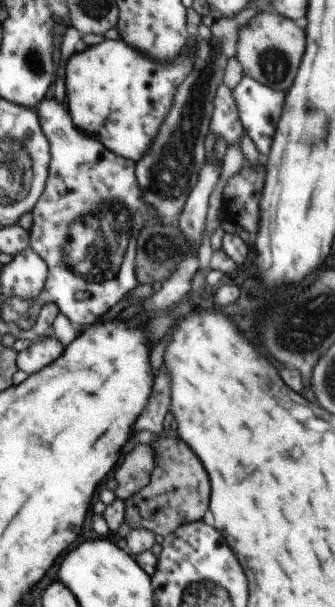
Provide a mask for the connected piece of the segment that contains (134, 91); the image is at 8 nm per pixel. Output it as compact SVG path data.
M121 38L116 41L105 39L99 44L89 45L82 51L74 52L66 62L64 70L65 107L72 115L73 122L76 123L78 129L101 141L111 152L137 162L152 145L163 119L173 104L177 86L191 72L197 49L198 42L193 54L187 60L181 58L182 51L170 63L160 63L130 47Z

